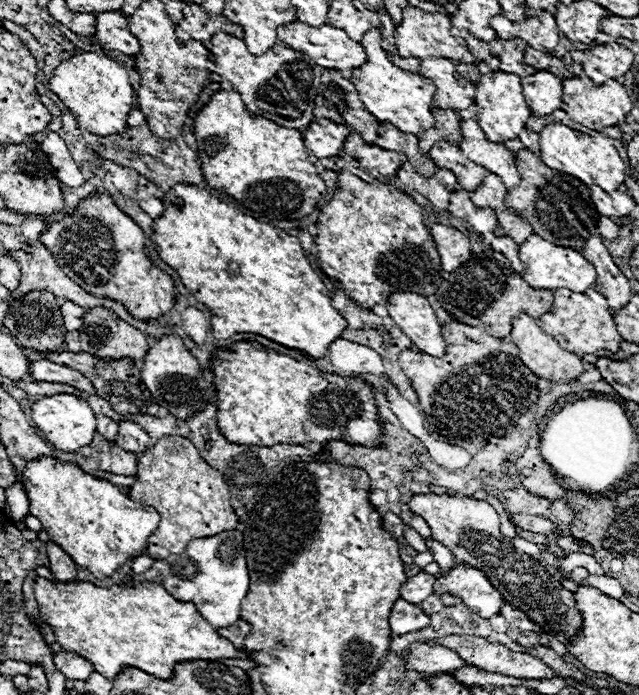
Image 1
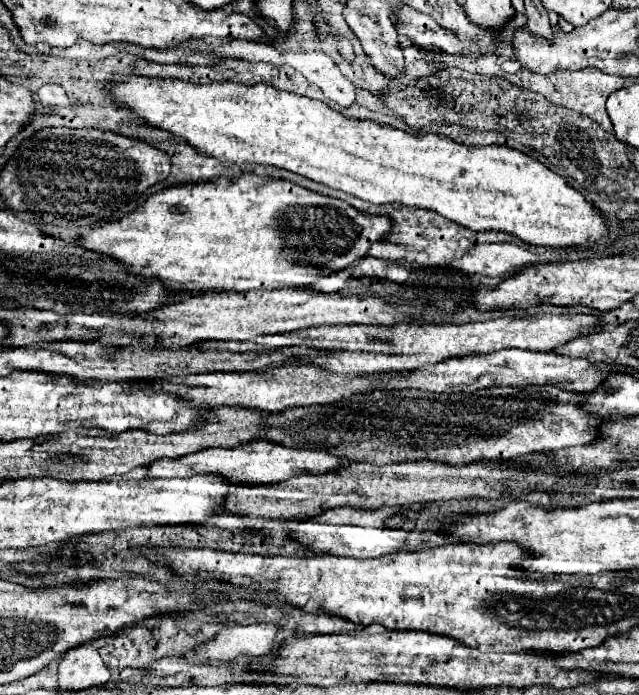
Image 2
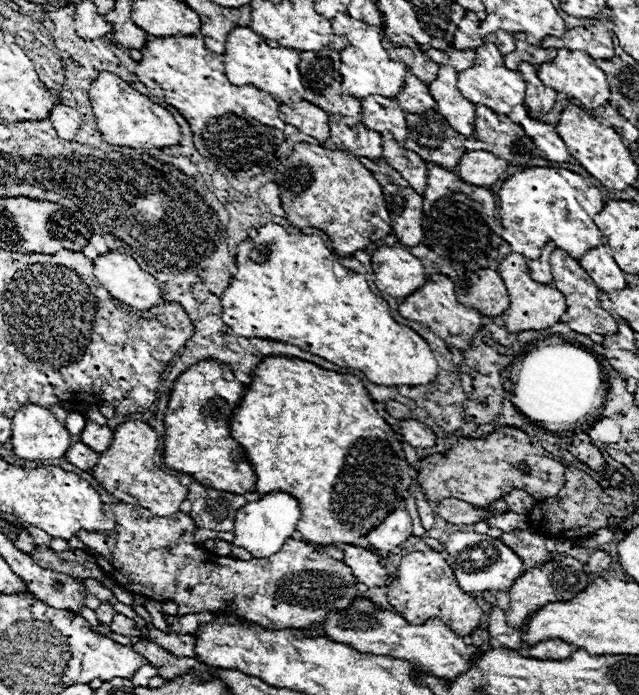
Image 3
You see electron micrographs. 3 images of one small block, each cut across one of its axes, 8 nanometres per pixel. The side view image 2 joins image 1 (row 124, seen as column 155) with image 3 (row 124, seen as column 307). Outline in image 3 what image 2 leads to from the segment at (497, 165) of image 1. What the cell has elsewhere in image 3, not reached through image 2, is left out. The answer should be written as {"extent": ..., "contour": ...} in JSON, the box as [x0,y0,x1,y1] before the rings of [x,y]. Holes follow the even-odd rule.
{"extent":[430,66,476,138],"contour":[[[440,66],[438,78],[430,82],[430,94],[436,100],[436,112],[442,114],[456,132],[460,132],[464,138],[470,138],[474,134],[476,120],[474,104],[458,92],[456,80],[458,70],[452,66]]]}

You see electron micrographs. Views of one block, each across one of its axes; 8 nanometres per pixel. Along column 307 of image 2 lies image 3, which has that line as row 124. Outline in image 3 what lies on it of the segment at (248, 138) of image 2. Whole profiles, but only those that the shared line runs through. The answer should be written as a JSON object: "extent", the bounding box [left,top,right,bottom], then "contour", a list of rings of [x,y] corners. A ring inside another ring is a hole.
{"extent":[88,72,182,150],"contour":[[[100,72],[98,78],[92,82],[88,94],[98,124],[98,132],[102,134],[102,140],[112,146],[142,148],[142,150],[166,148],[176,146],[178,140],[182,138],[180,126],[174,122],[168,110],[154,104],[150,98],[142,96],[138,90],[134,90],[128,82],[120,80],[112,72]]]}

